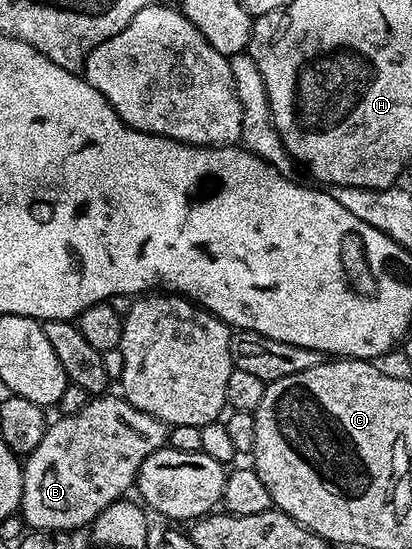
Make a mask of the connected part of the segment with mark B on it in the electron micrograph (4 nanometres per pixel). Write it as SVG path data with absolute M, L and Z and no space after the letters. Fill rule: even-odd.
M104 394L88 399L87 404L77 410L77 414L60 415L56 424L55 421L48 423L45 438L41 438L37 450L30 452L22 461L23 489L19 512L28 524L28 529L36 532L69 533L74 533L75 528L86 529L106 507L124 499L130 488L132 491L141 470L141 462L145 462L149 454L167 444L168 425L137 410L126 398L120 399L118 395L111 395Z

